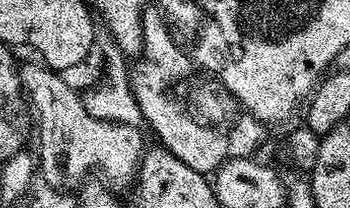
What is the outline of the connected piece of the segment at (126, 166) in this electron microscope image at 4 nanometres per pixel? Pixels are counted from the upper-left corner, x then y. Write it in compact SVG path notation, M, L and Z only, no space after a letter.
M41 62L22 63L19 68L20 87L29 92L37 114L37 168L40 179L50 183L56 192L71 188L75 184L75 172L81 168L81 160L86 159L101 168L112 187L119 189L128 183L129 186L138 175L139 163L145 151L142 131L125 123L89 115L83 107L80 91L75 90L64 78L62 73Z

